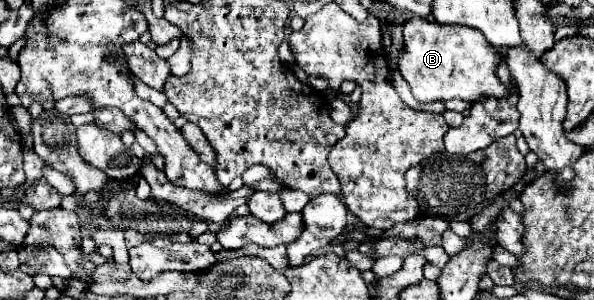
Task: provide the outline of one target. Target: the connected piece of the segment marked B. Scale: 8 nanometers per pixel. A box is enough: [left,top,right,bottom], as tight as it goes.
[398,17,508,103]

